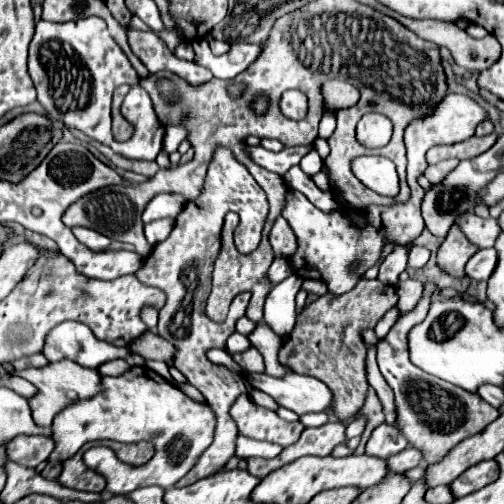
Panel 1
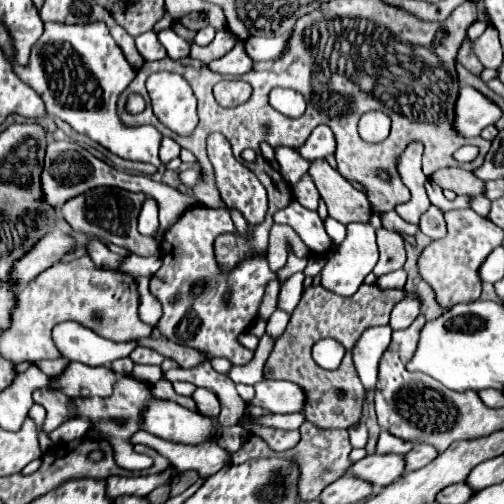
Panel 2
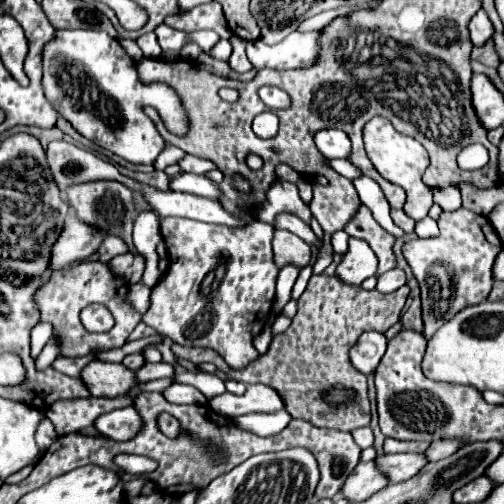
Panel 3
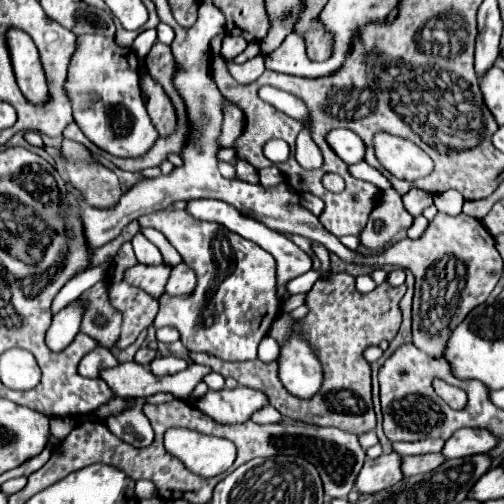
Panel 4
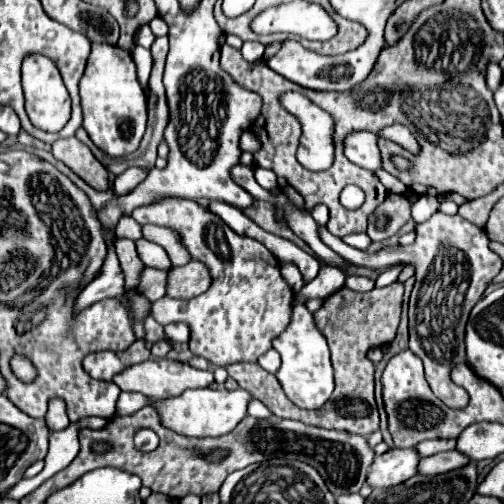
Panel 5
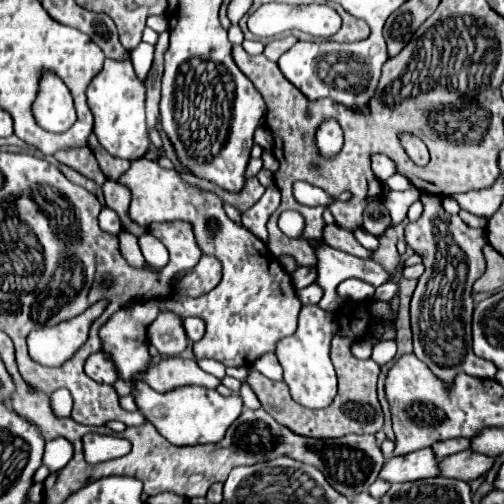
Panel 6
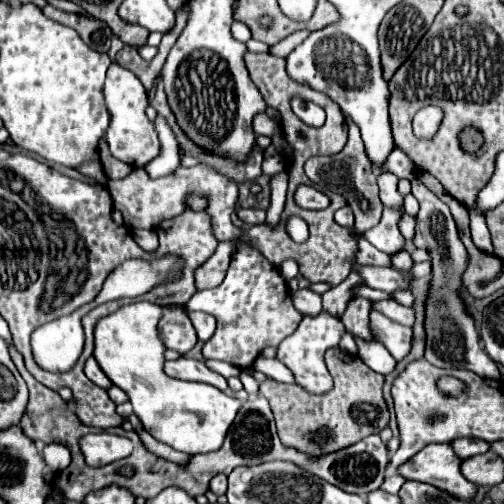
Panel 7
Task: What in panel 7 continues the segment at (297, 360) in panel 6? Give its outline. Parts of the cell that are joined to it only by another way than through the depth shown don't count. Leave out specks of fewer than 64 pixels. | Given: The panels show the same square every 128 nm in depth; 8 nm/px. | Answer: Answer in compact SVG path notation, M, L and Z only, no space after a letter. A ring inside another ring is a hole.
M322 312L314 318L310 316L304 316L300 326L296 328L296 332L292 336L288 336L286 340L280 342L280 362L286 364L294 376L296 376L296 382L308 390L308 392L328 392L332 388L332 376L324 364L324 352L328 348L337 346L340 342L342 334L346 331L340 318L328 314L328 312Z

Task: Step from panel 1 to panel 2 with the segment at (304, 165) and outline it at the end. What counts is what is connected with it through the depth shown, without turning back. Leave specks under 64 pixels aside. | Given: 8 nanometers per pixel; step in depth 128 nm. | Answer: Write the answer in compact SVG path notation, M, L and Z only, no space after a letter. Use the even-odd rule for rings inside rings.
M306 174L294 188L296 188L294 198L296 198L300 204L304 204L304 206L310 208L310 210L318 210L320 194L316 192L316 186L312 186L312 178L310 178L310 174Z

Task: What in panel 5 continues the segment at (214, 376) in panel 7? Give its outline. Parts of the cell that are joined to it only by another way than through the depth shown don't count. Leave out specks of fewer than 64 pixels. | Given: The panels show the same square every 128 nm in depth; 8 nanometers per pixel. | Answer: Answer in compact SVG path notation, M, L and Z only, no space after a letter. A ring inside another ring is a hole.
M160 358L160 360L148 360L148 362L134 364L134 366L126 368L124 372L120 372L120 376L116 376L114 382L118 384L118 388L122 388L122 392L140 392L148 398L162 400L162 398L180 396L180 392L184 392L186 388L206 388L214 382L214 374L210 370L196 370L184 362Z

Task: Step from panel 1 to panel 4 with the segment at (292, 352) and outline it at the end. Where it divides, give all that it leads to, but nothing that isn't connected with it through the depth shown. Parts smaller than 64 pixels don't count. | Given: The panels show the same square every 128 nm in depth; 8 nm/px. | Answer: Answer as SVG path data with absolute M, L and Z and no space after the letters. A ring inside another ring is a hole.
M332 274L328 280L318 280L314 284L314 288L308 292L306 296L306 306L310 308L308 316L304 320L300 320L300 326L304 330L304 336L308 338L308 342L316 348L320 362L324 366L324 388L314 396L314 400L296 400L296 396L288 396L288 392L284 392L284 386L280 384L278 376L276 376L276 368L278 362L272 364L264 364L260 360L250 360L250 362L224 362L216 356L208 356L208 354L190 354L192 362L196 364L204 364L210 366L214 372L222 374L224 378L232 376L234 380L238 380L240 386L246 388L254 388L260 390L268 396L268 402L284 416L284 418L292 418L292 420L300 420L300 422L308 422L314 426L336 426L340 430L348 430L352 434L364 434L376 428L376 414L372 408L372 370L370 364L364 360L364 350L370 346L378 346L382 340L392 340L400 328L402 322L402 312L400 312L400 298L404 296L406 286L390 286L388 282L376 286L370 294L360 294L354 286L354 276L350 274Z

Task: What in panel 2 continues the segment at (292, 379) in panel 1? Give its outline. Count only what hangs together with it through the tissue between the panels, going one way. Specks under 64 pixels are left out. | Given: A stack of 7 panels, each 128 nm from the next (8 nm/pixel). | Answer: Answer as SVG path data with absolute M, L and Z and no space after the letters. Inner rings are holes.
M262 380L254 384L254 398L248 400L248 406L260 406L268 412L276 414L288 414L288 412L300 412L304 404L304 392L292 382L284 380Z

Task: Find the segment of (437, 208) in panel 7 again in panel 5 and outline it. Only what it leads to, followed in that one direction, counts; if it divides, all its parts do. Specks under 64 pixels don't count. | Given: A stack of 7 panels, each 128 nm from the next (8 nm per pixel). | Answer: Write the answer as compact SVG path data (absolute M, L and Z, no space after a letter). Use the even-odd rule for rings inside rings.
M436 212L430 220L416 226L416 240L410 246L390 246L376 254L368 254L334 238L328 228L320 226L320 238L334 252L340 252L354 266L382 268L394 264L412 264L416 268L416 284L410 298L410 350L422 360L426 380L432 392L448 408L464 408L468 394L464 388L450 380L450 372L456 364L468 364L464 350L464 332L472 306L482 298L482 292L502 268L500 258L488 248L488 236L482 228L464 220L462 216L448 216Z

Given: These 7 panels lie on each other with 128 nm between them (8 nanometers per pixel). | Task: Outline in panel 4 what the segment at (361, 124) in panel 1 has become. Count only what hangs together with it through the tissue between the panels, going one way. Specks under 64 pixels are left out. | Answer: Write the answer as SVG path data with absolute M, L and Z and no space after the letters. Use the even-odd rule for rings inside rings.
M376 134L374 138L376 156L382 166L396 178L416 180L428 176L434 168L434 163L428 154L424 154L410 140L400 140L398 136ZM410 190L408 194L402 196L402 200L404 200L406 210L408 210L412 216L420 216L422 210L432 204L432 196L430 196L428 192L422 192L422 190Z

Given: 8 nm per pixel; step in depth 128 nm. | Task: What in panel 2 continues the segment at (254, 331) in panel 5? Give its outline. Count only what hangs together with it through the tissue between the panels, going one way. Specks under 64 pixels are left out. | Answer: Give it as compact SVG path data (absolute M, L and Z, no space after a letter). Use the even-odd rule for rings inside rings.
M200 206L192 212L186 212L162 238L162 268L156 276L150 278L150 292L162 304L162 316L156 324L160 334L176 344L192 346L210 356L230 358L234 366L248 364L254 358L254 352L244 348L238 342L238 336L246 332L258 318L260 302L270 280L286 280L298 270L306 268L306 260L288 260L282 272L272 272L266 258L254 257L240 262L232 272L220 272L220 266L214 256L214 240L220 234L236 232L228 210L224 208L206 208ZM224 294L230 294L224 302ZM228 308L228 312L222 312Z

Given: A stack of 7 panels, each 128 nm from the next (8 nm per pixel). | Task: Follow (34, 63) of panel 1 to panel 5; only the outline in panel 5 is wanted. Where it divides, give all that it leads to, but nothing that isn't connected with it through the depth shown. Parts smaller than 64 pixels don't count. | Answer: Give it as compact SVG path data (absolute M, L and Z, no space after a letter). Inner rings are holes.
M92 44L88 68L80 80L84 130L92 142L110 156L132 154L146 130L146 94L136 78L136 66L128 50L110 44Z

